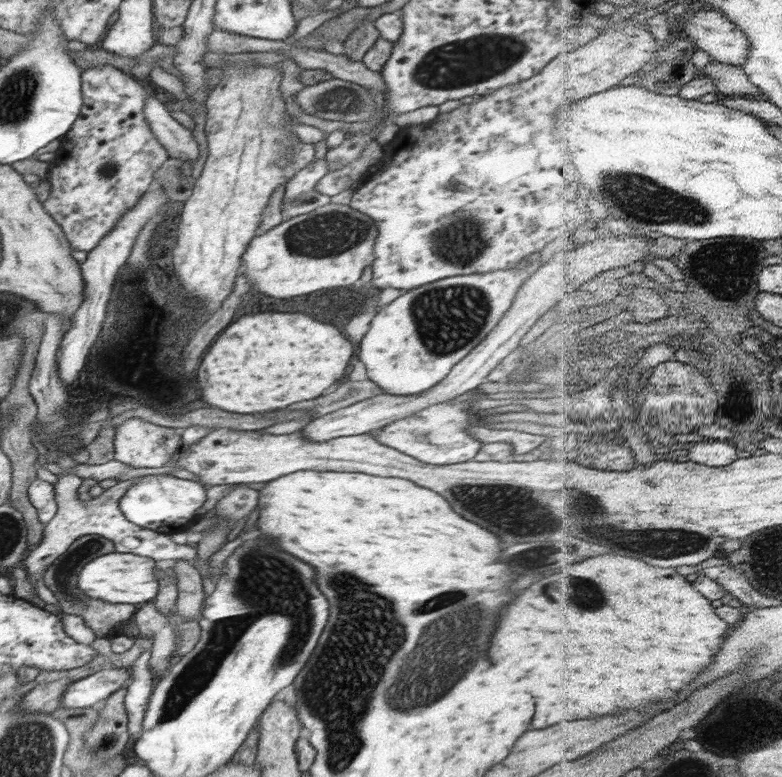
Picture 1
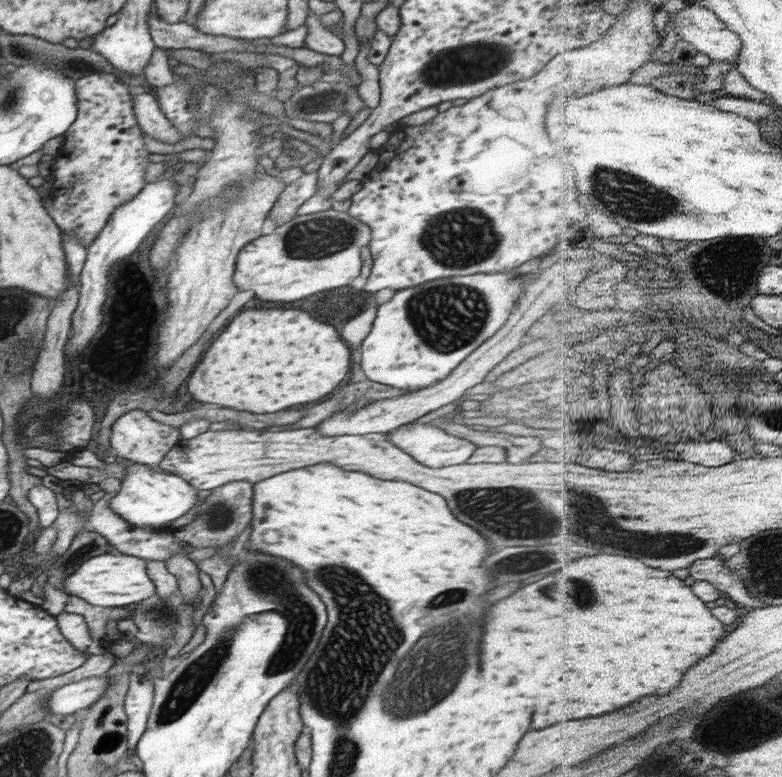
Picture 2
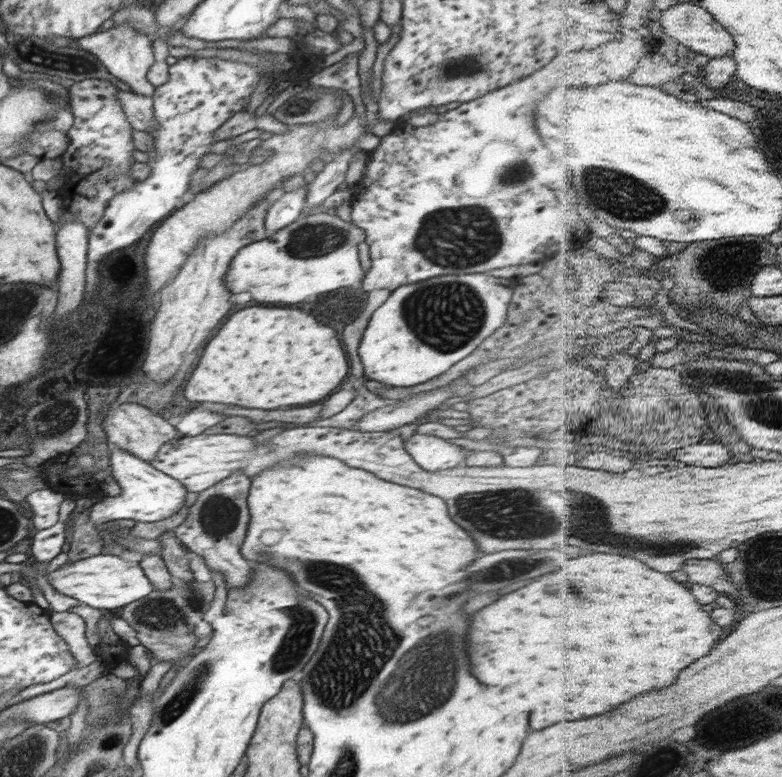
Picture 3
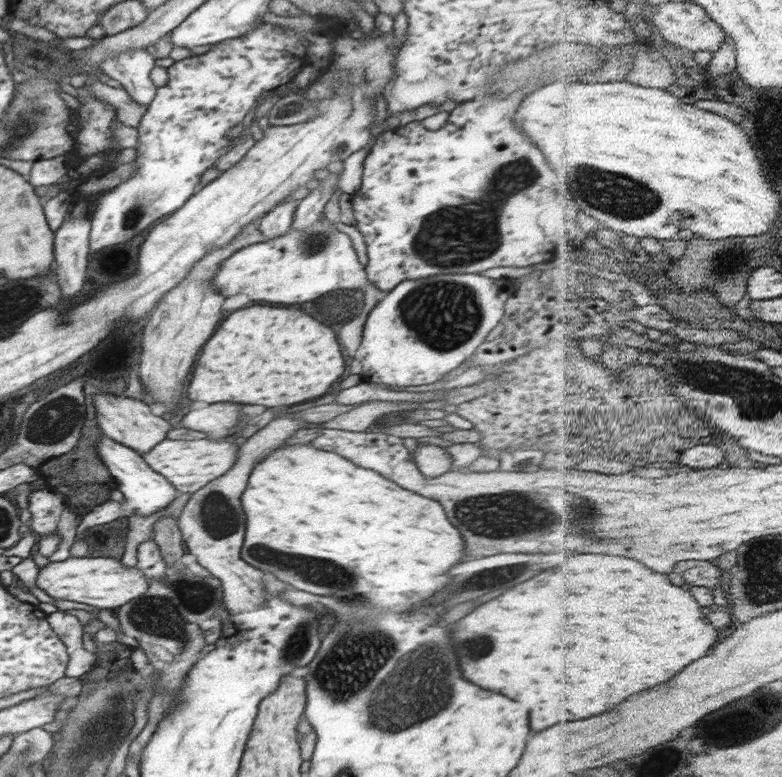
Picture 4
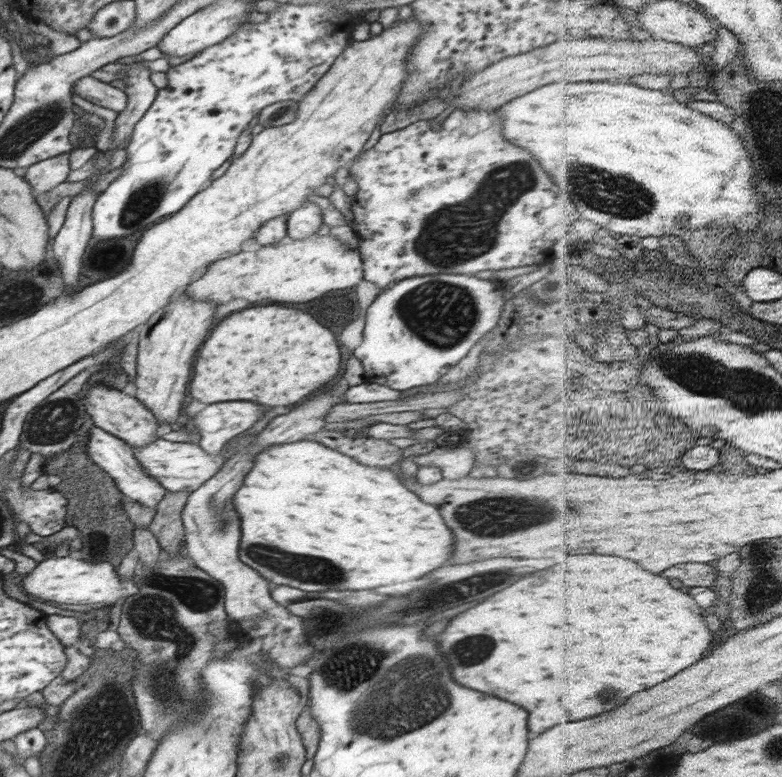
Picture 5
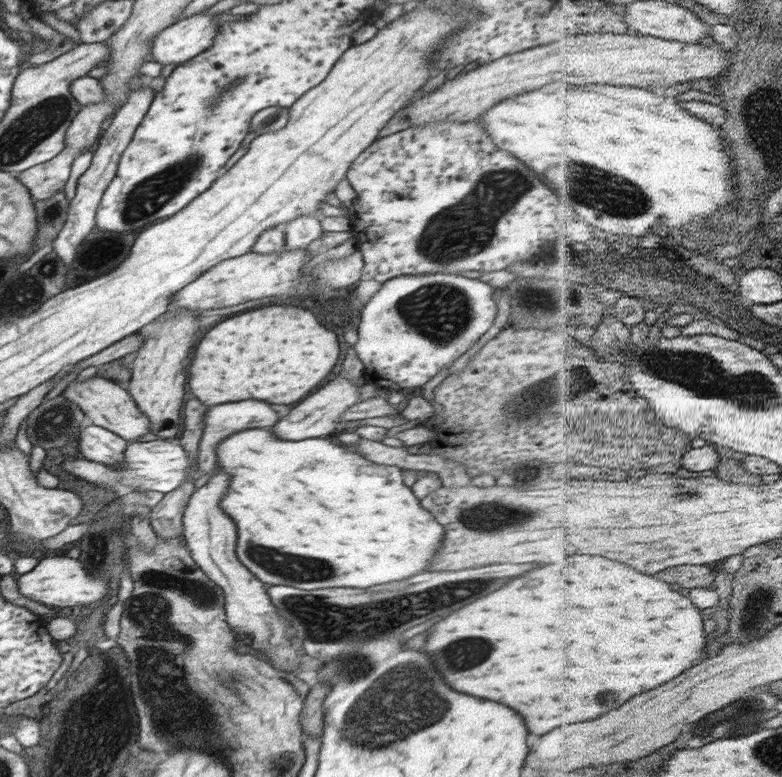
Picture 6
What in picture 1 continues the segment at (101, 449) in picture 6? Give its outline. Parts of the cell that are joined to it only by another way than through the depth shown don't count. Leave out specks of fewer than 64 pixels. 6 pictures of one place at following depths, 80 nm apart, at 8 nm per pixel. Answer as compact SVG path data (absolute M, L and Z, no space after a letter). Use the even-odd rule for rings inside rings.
M157 475L140 477L138 482L128 487L118 504L126 520L132 524L170 534L176 526L196 516L196 510L204 504L205 500L204 485L174 476Z

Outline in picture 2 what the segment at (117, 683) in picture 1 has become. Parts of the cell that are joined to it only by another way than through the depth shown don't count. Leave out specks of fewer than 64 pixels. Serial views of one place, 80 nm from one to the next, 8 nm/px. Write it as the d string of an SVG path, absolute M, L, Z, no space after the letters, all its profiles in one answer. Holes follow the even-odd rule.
M89 677L53 689L45 700L51 719L56 714L74 714L87 710L99 699L111 685L107 677Z

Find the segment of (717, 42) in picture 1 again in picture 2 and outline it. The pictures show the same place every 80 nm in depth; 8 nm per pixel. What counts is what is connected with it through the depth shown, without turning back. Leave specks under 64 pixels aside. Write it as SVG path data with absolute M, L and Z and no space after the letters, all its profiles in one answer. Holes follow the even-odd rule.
M695 4L670 19L679 36L693 44L696 51L709 55L714 61L739 62L744 41L714 10Z

